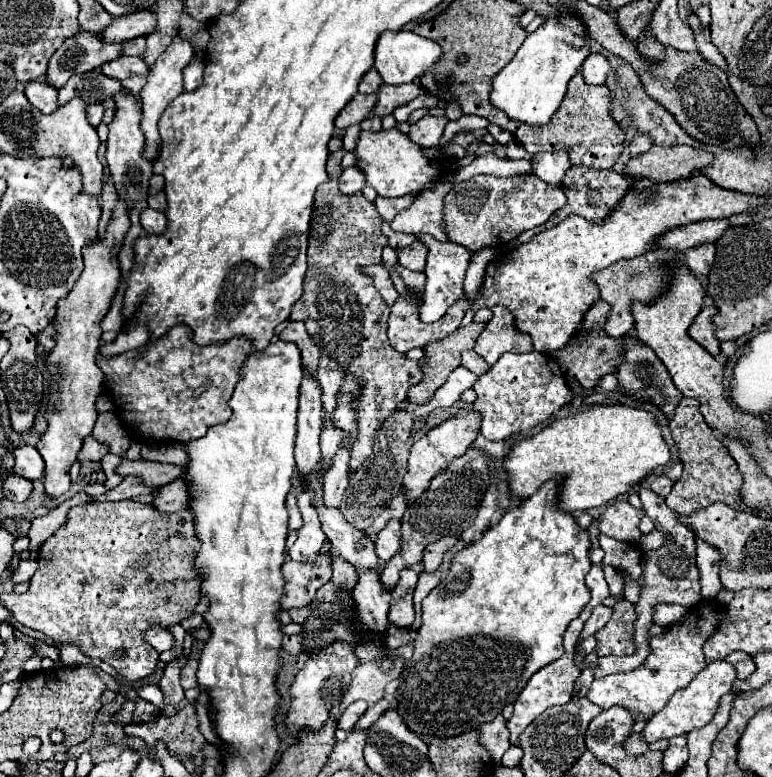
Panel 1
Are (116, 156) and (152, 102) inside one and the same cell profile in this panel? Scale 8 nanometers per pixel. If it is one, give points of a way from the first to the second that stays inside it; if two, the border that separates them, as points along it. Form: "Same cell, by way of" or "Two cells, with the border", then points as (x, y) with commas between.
Two cells, with the border (140, 101), (142, 103), (141, 129), (143, 130), (143, 133), (146, 137), (144, 158), (151, 160), (152, 162)

